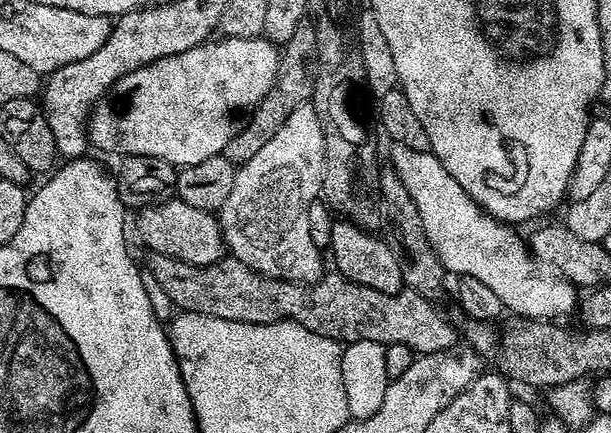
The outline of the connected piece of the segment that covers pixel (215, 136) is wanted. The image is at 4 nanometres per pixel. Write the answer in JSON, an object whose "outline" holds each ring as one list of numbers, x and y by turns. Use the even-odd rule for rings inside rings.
{"outline":[[219,37,214,41,197,45,193,49,185,49,185,53,173,53,173,57,161,57,161,61,153,61,149,65,145,65,141,69,137,69,133,73,129,73,125,77,121,77,117,80,113,88,114,94,119,94,119,100,117,100,116,103,100,101,91,108,85,119,90,146,94,148,94,150,96,147,97,150,104,151,107,155,115,155,114,157,122,157,124,155,161,157,161,161,169,161,176,169,182,169,189,165,197,165,197,161,205,161,214,155,221,155,225,149,225,145,229,145,229,141,233,141,233,137,239,132,239,128,244,122,245,116,262,101,265,97,265,93,269,93,269,89,273,85,273,81,279,72,280,58,280,48,276,46,276,44,270,43,266,37,257,39]]}

